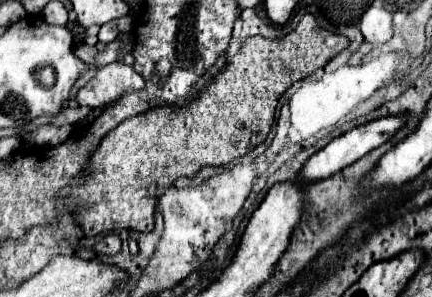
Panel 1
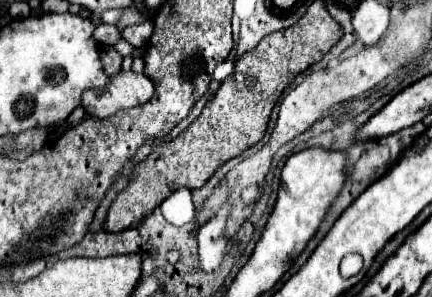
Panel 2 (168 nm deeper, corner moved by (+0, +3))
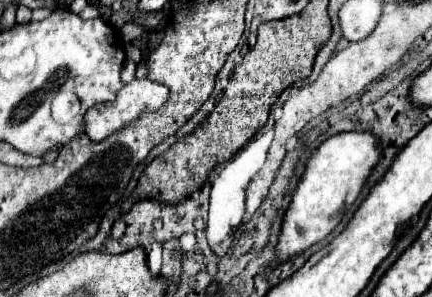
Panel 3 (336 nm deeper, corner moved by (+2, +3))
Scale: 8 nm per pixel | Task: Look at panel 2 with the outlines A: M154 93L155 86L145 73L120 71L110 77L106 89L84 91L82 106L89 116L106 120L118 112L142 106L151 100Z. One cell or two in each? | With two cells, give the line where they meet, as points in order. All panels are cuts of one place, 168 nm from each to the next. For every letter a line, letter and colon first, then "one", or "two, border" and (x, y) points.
A: one

